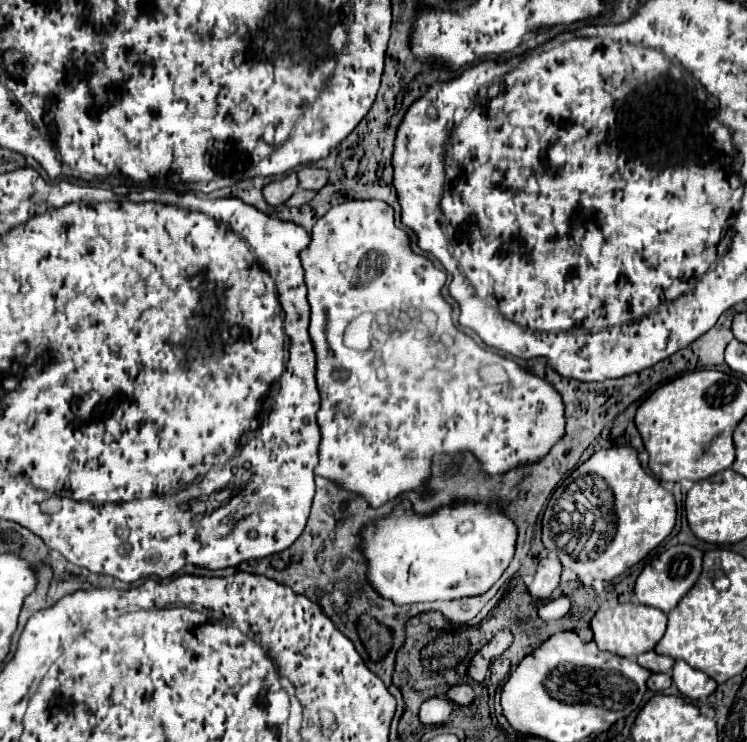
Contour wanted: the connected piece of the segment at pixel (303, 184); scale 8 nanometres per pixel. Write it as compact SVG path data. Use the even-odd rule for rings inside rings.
M303 166L303 168L297 172L297 178L299 178L299 188L319 190L319 188L325 186L325 182L327 182L327 172L321 170L321 168Z

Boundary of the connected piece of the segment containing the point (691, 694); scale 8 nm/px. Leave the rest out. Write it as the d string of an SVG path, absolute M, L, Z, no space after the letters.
M677 660L675 666L673 666L673 682L679 688L679 692L685 698L691 698L691 700L705 698L705 696L713 694L715 688L717 688L717 682L715 680L711 680L705 674L701 674L701 670L691 668L683 660Z

